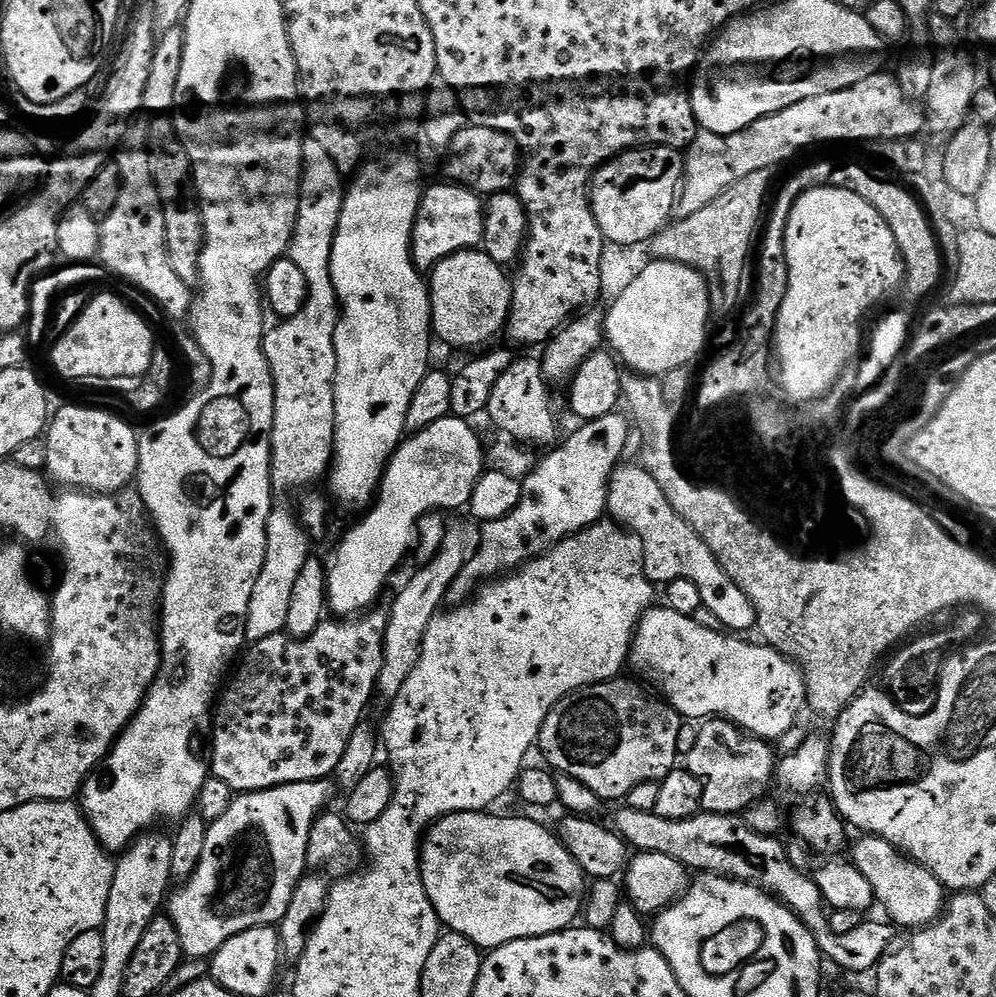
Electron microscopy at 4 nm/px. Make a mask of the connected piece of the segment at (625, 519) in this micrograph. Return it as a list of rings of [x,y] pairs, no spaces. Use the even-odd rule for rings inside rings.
[[[621,466],[612,473],[612,479],[608,482],[607,515],[615,523],[627,528],[632,535],[639,538],[644,551],[644,572],[649,580],[653,585],[667,586],[678,578],[686,578],[690,582],[694,582],[694,586],[698,586],[698,594],[702,594],[706,612],[709,612],[717,620],[715,623],[721,629],[732,634],[748,634],[744,632],[753,631],[756,628],[756,611],[750,598],[746,598],[746,594],[742,594],[742,590],[738,590],[738,586],[734,586],[730,574],[726,574],[726,570],[722,570],[722,566],[714,558],[714,554],[708,549],[706,542],[702,542],[702,538],[688,525],[688,521],[679,516],[674,510],[674,506],[670,506],[666,494],[662,494],[662,486],[658,486],[658,482],[654,482],[654,478],[644,467],[635,467]]]

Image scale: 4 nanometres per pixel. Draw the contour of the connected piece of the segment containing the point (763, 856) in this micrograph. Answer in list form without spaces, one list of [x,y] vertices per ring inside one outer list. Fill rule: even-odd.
[[[620,807],[613,814],[610,824],[629,849],[667,854],[668,857],[685,864],[693,873],[715,872],[718,876],[741,880],[775,896],[807,926],[825,961],[833,960],[838,967],[845,968],[848,972],[871,973],[893,947],[893,925],[883,919],[865,919],[854,930],[850,930],[850,934],[834,934],[834,930],[830,930],[828,925],[828,916],[816,912],[815,906],[812,905],[814,884],[809,873],[792,865],[785,841],[780,841],[776,836],[763,836],[750,830],[743,815],[702,810],[697,816],[685,820],[671,820],[662,818],[657,812]]]

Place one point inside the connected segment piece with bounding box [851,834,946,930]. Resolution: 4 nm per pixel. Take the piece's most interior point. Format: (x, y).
(913, 897)

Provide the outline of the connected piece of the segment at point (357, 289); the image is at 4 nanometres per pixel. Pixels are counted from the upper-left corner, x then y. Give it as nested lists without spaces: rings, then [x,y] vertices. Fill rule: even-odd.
[[[412,156],[367,164],[355,177],[356,184],[347,185],[330,262],[341,306],[334,334],[336,451],[330,465],[331,495],[359,510],[375,501],[388,461],[405,439],[406,410],[418,382],[430,371],[428,351],[434,345],[430,284],[412,261],[412,231],[422,195],[420,164]]]

